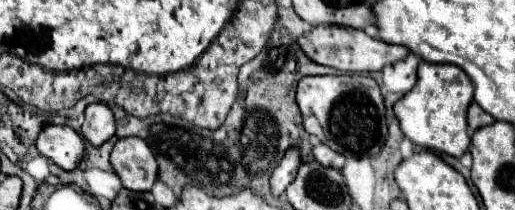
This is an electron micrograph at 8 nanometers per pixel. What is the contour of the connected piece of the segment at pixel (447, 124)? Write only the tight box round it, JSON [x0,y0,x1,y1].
[394,61,474,157]

